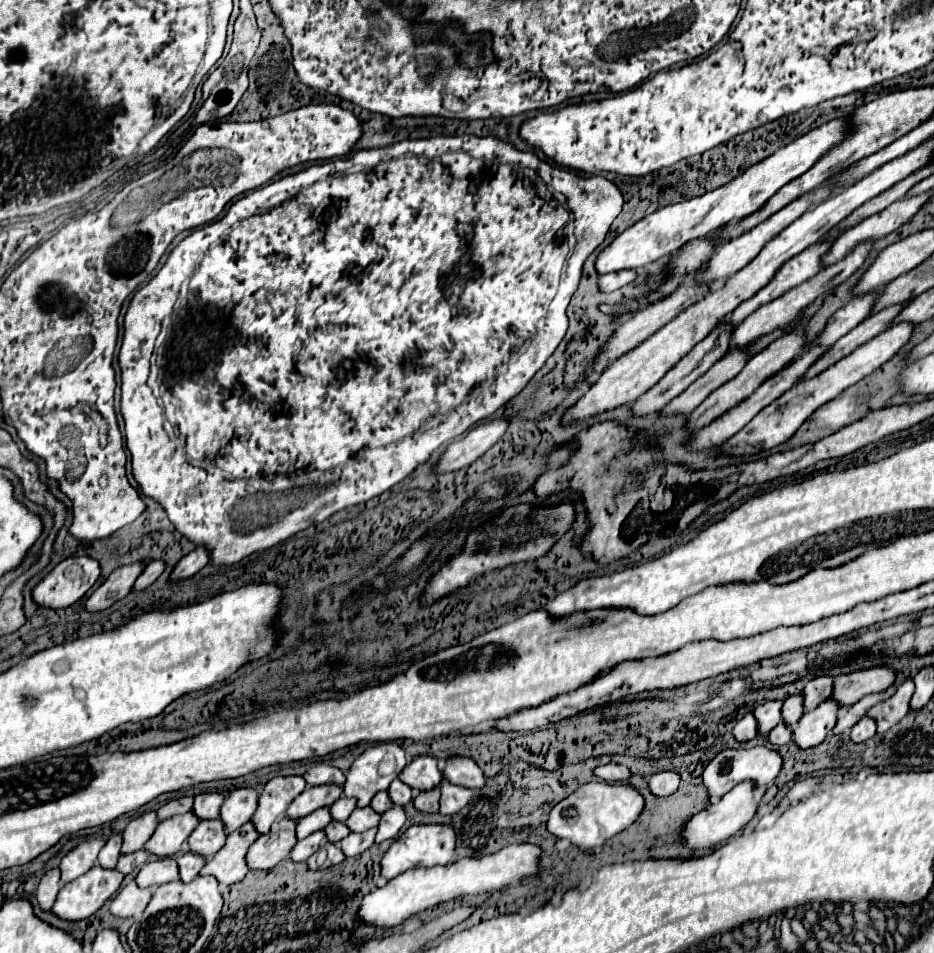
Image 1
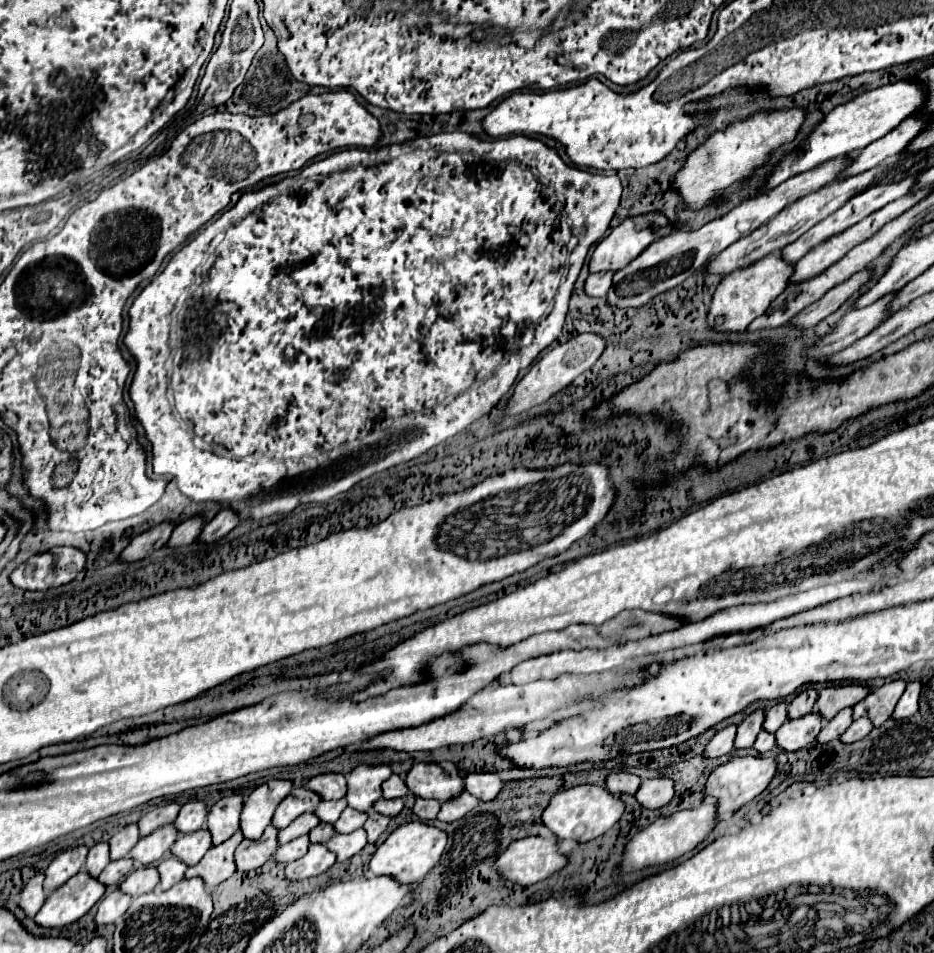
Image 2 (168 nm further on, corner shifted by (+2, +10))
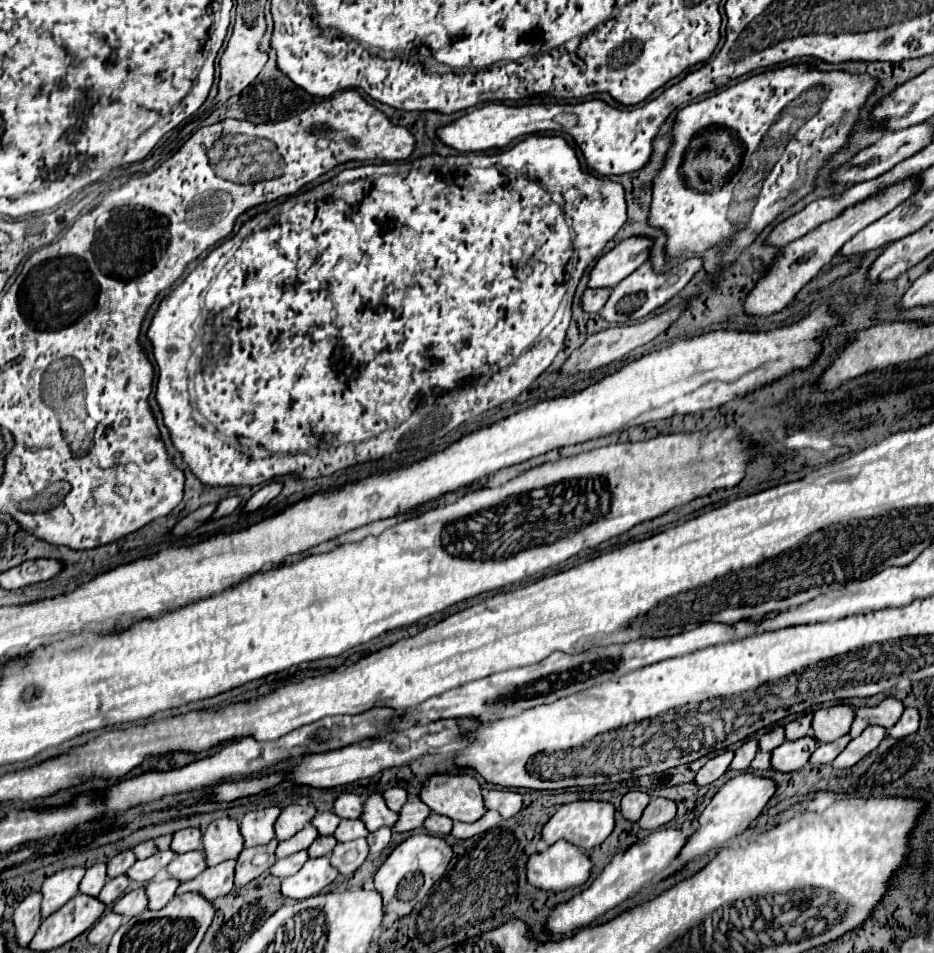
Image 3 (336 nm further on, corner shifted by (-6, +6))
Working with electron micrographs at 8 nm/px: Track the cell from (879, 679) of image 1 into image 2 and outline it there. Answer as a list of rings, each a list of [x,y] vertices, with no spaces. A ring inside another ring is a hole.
[[[837,683],[837,685],[825,685],[819,689],[817,699],[817,711],[825,719],[833,719],[841,709],[853,707],[859,703],[865,695],[869,695],[873,687],[861,685],[861,683]]]

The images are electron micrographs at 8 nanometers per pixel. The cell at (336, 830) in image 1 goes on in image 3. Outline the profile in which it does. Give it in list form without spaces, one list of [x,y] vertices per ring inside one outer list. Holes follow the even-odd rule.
[[[317,837],[311,843],[311,847],[307,849],[307,853],[309,853],[311,859],[315,859],[315,857],[327,857],[327,855],[331,855],[331,851],[333,851],[335,845],[337,845],[337,841],[333,837]]]

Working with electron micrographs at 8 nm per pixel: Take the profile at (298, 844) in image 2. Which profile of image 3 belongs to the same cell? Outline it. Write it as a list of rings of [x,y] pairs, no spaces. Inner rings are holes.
[[[299,851],[299,853],[295,853],[295,855],[289,855],[289,857],[285,857],[285,859],[279,859],[279,861],[269,869],[269,873],[271,873],[273,877],[285,879],[285,877],[297,873],[307,859],[309,859],[307,851]]]

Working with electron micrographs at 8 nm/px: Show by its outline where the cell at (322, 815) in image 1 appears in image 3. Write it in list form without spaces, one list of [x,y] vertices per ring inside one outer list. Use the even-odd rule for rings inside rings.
[[[305,825],[297,835],[293,835],[291,839],[287,841],[281,841],[277,845],[277,851],[275,851],[275,857],[277,859],[283,859],[287,855],[293,855],[297,851],[303,851],[303,849],[309,849],[309,845],[315,841],[317,837],[317,831],[311,827],[311,825]]]

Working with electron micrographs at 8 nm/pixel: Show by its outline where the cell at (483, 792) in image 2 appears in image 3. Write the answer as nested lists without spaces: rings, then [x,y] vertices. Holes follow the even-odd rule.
[[[485,791],[487,809],[495,809],[503,815],[503,819],[511,819],[523,807],[523,795],[517,791]]]

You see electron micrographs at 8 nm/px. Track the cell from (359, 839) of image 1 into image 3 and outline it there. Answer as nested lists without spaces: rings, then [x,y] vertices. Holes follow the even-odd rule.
[[[357,839],[357,841],[349,841],[349,843],[337,843],[337,847],[331,853],[329,863],[341,875],[351,875],[353,871],[357,871],[363,865],[367,855],[369,855],[367,839]]]

